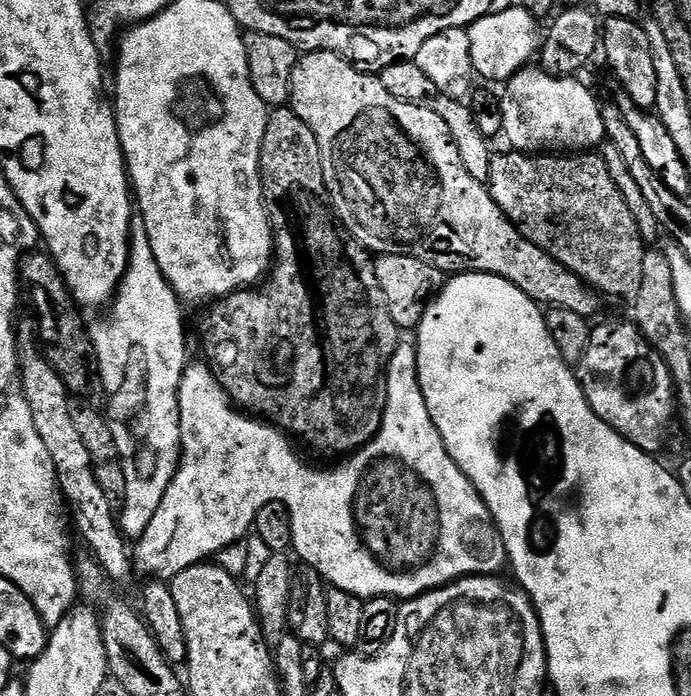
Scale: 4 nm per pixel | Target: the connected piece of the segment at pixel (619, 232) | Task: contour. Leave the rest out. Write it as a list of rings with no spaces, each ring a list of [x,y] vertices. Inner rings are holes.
[[[508,150],[505,156],[491,157],[486,185],[494,202],[516,225],[527,243],[552,256],[589,288],[599,290],[605,297],[632,302],[642,285],[646,245],[627,198],[620,193],[607,162],[596,155],[600,154],[525,154]]]

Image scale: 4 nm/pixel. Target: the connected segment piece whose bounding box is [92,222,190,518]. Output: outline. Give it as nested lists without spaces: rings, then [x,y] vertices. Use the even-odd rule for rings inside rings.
[[[133,223],[128,269],[124,271],[120,287],[111,301],[112,313],[108,320],[102,321],[92,332],[92,344],[96,347],[96,360],[100,363],[98,376],[104,379],[104,392],[108,395],[106,419],[118,446],[122,470],[126,474],[126,488],[132,488],[132,500],[124,500],[124,505],[128,507],[128,512],[132,512],[132,508],[140,508],[136,516],[153,518],[180,462],[179,386],[190,360],[188,340],[184,337],[184,316],[180,313],[180,307],[180,297],[162,274],[154,258],[154,250],[150,250],[150,238],[143,223]]]

